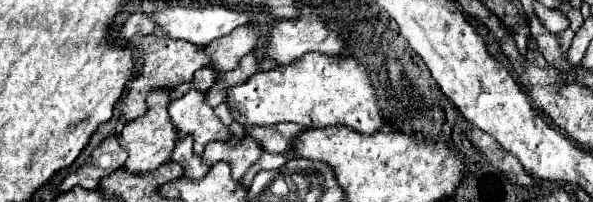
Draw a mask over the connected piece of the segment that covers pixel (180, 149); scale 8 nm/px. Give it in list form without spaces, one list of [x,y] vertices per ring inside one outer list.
[[[181,136],[179,140],[177,140],[177,146],[175,146],[175,150],[173,150],[173,156],[171,156],[171,160],[173,162],[179,162],[179,164],[183,164],[187,158],[191,158],[193,156],[193,140],[189,140],[189,136]]]

